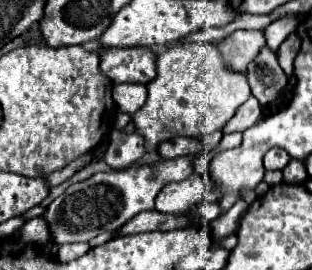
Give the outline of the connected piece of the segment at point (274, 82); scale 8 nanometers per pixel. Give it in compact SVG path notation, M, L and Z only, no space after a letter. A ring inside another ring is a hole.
M262 47L254 63L250 63L246 77L252 87L252 95L260 101L260 105L276 101L288 83L282 67L278 65L276 53L268 47Z

